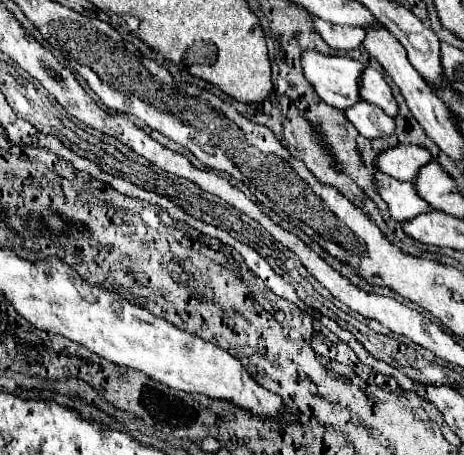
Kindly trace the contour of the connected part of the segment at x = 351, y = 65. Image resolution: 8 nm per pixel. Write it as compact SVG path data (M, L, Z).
M305 49L301 65L305 79L327 105L343 111L361 99L359 77L363 65L359 61L347 55L323 55L317 49Z

